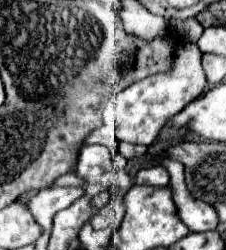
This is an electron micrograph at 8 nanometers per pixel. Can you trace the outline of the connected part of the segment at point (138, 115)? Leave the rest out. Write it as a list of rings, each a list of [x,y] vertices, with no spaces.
[[[180,44],[176,50],[176,62],[174,68],[166,74],[154,74],[148,76],[132,86],[128,86],[124,92],[112,98],[112,110],[114,110],[114,128],[116,136],[120,142],[130,142],[130,144],[144,144],[150,146],[156,136],[160,134],[162,126],[192,98],[200,98],[200,94],[206,88],[206,74],[202,68],[202,52],[198,50],[196,44]]]

